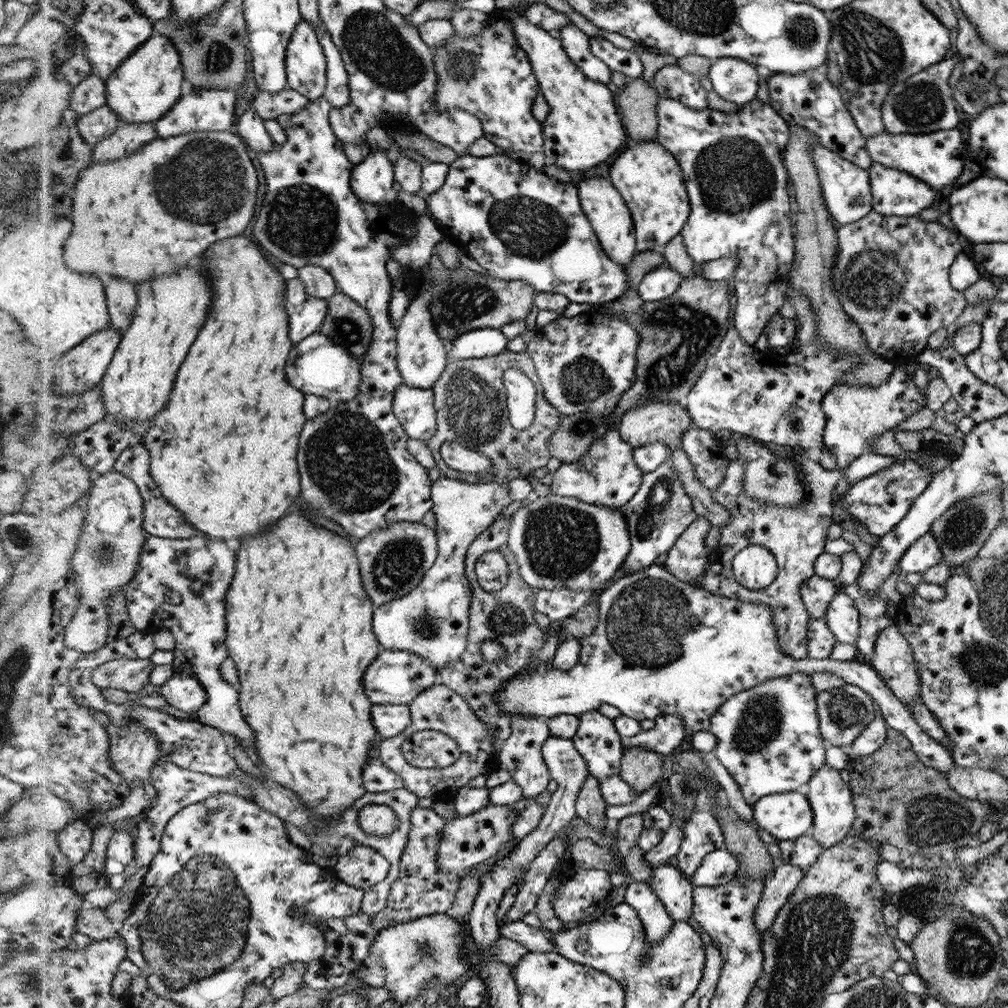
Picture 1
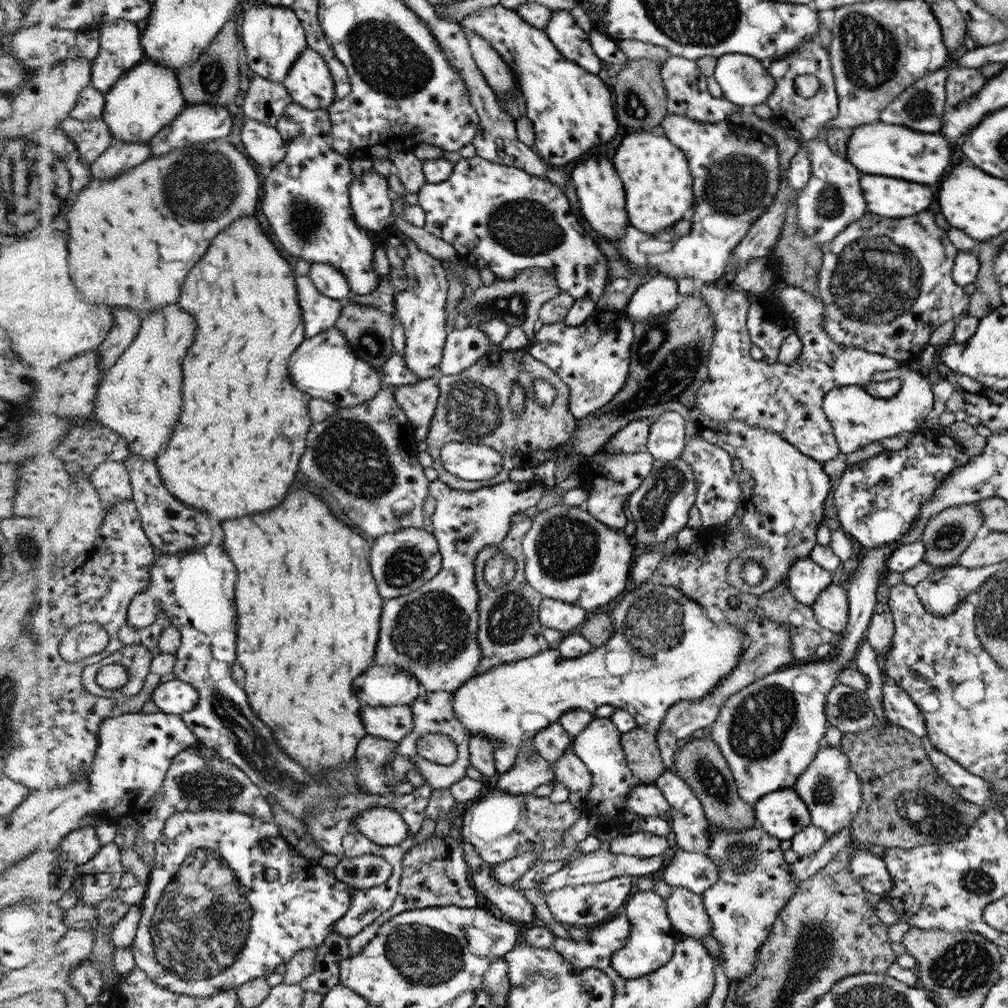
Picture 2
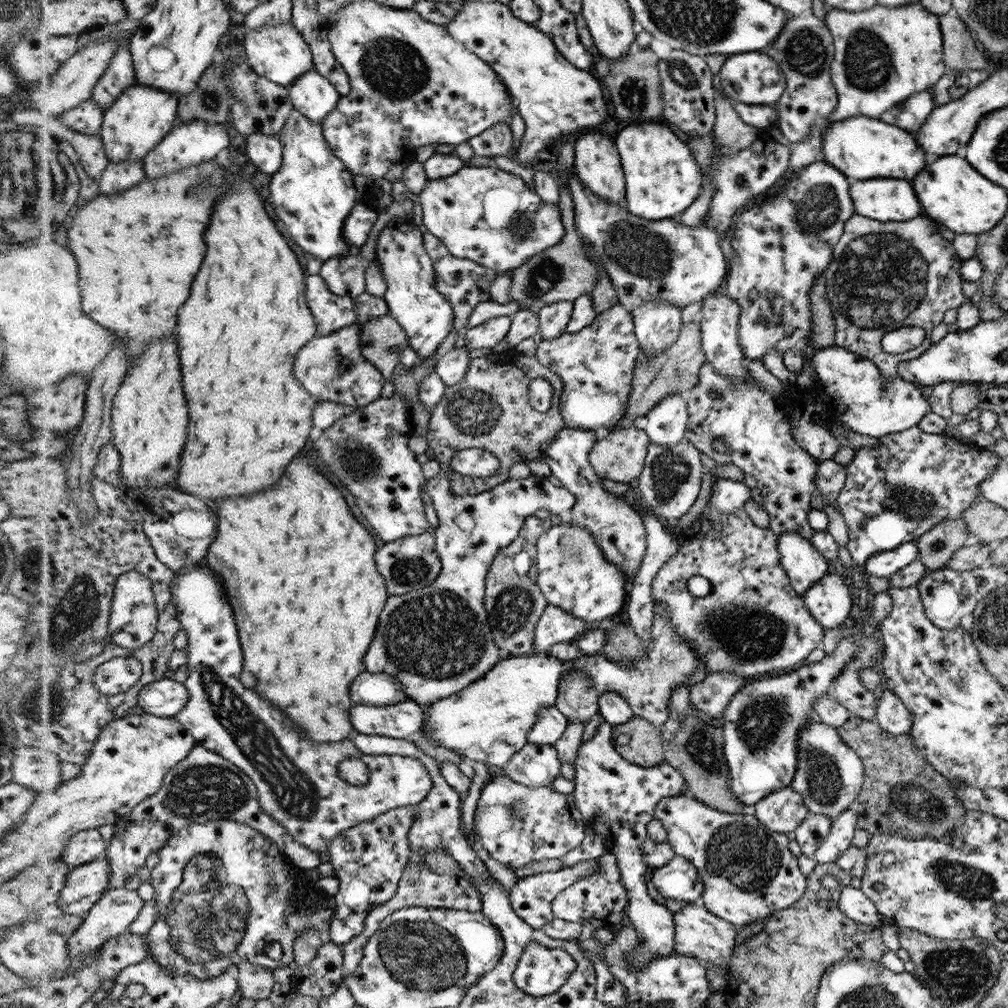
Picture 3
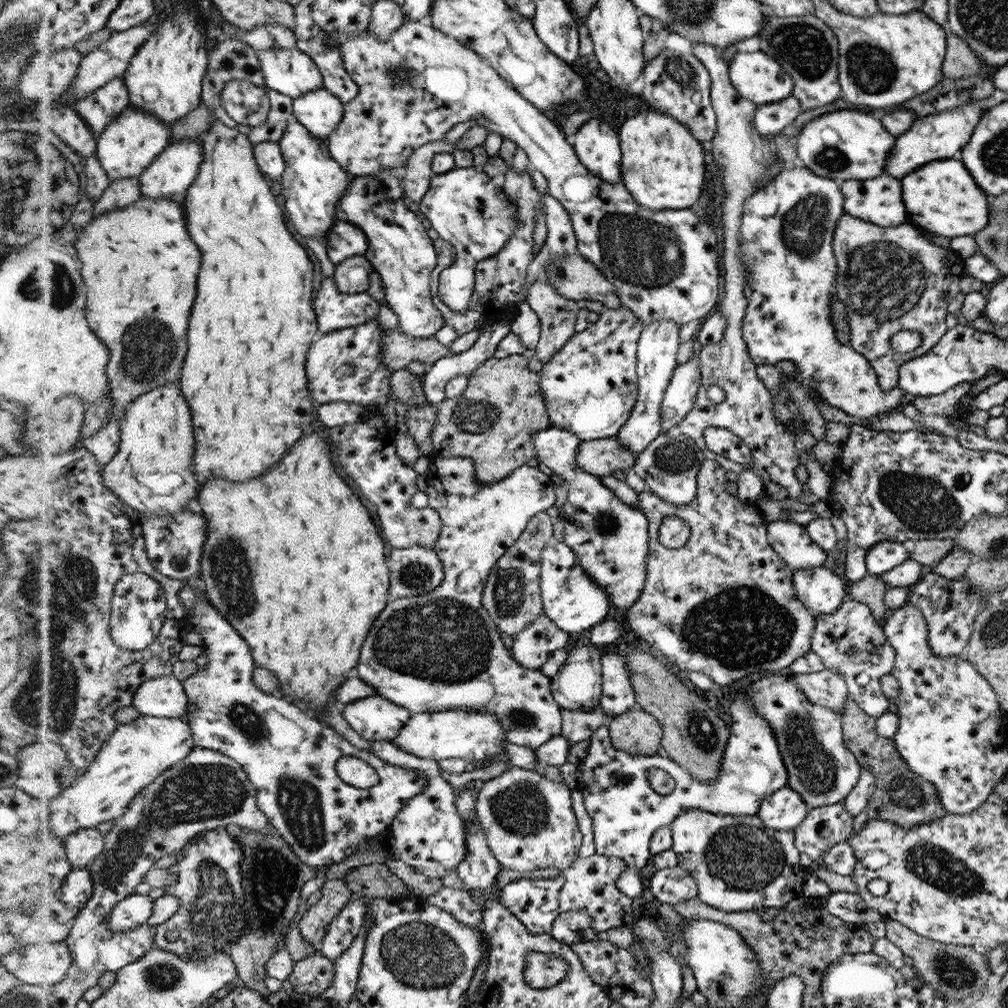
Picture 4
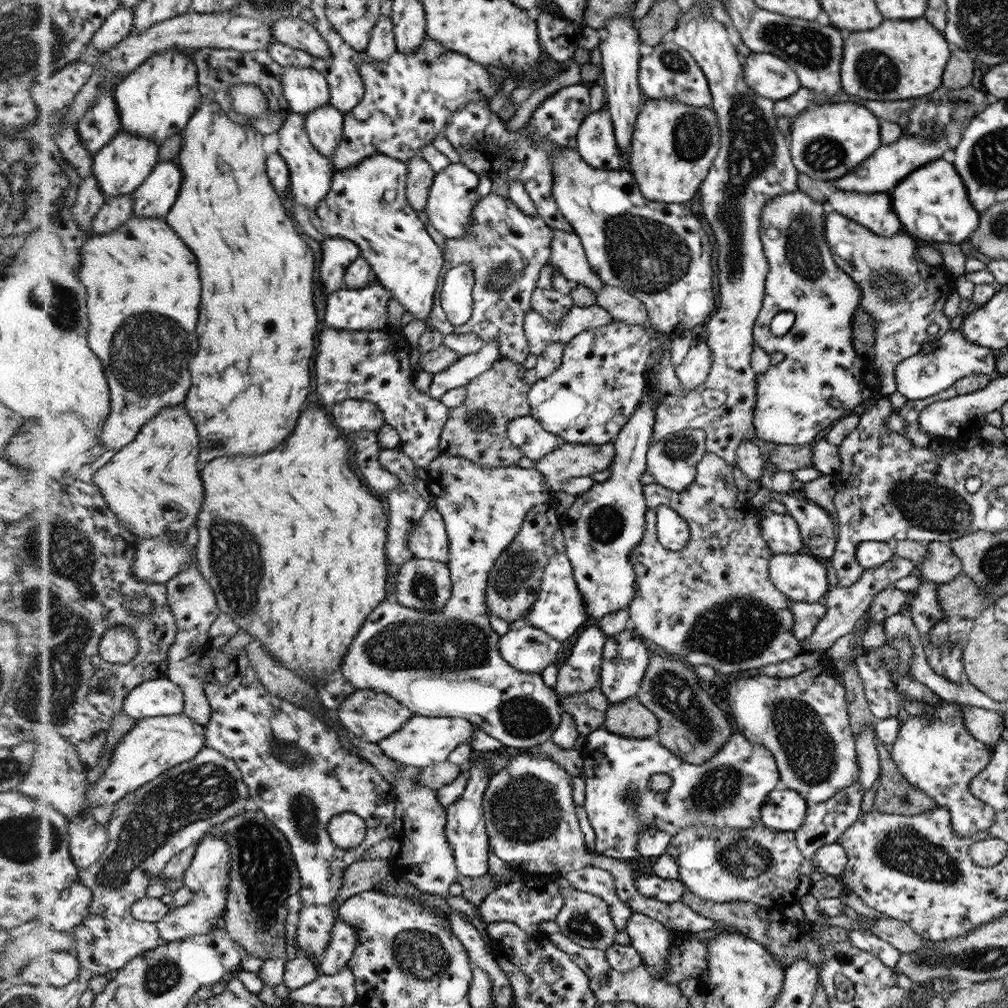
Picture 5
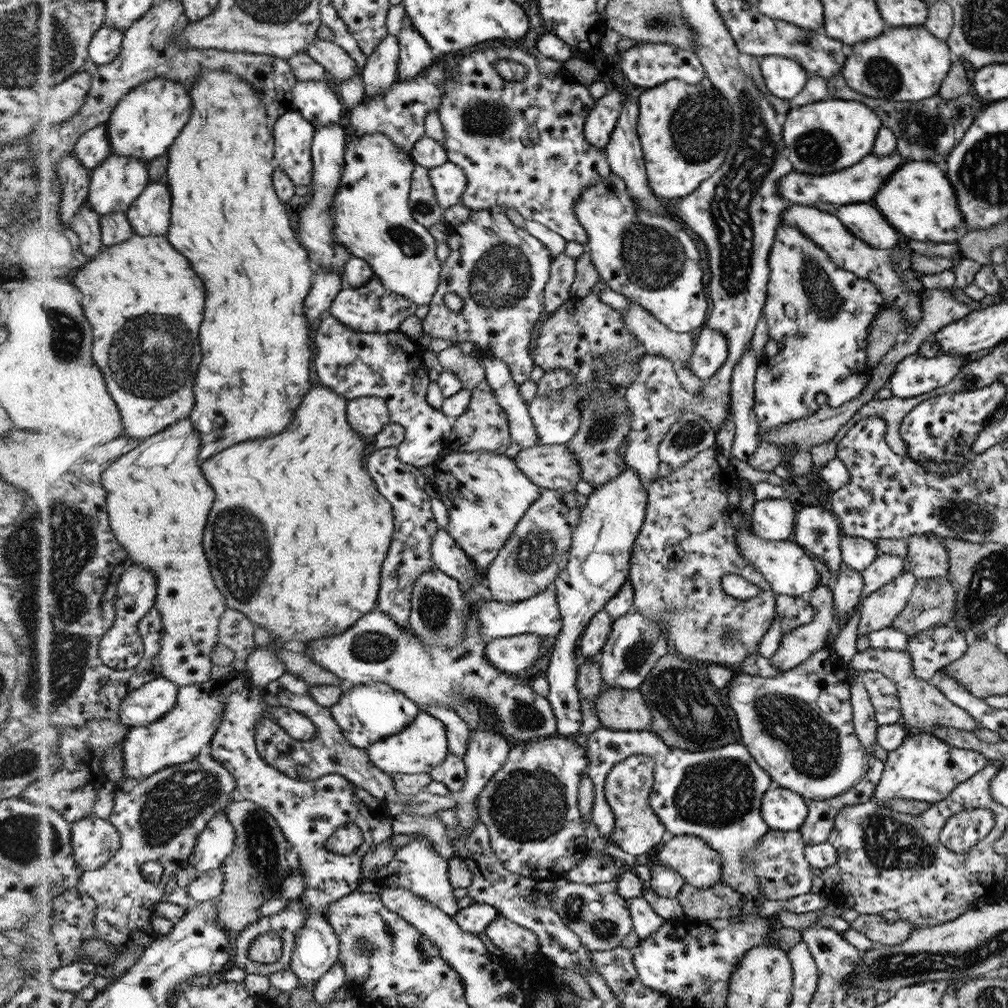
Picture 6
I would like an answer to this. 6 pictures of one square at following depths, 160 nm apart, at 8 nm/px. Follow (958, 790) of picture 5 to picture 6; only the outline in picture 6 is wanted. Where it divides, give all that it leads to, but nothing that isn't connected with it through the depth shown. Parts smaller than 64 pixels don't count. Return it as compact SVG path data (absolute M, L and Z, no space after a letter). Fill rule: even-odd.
M910 731L904 743L888 753L881 780L873 795L879 805L896 798L937 803L949 797L962 782L980 773L988 761L988 757L979 751L948 745L932 733ZM966 809L947 821L942 831L942 842L948 850L966 852L991 833L995 827L995 818L988 809Z

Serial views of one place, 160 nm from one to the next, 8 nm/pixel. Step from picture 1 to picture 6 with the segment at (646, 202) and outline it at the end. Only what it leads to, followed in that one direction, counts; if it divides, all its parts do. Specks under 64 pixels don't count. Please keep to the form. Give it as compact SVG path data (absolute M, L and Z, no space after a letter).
M672 78L646 89L639 96L638 133L642 142L646 169L655 193L660 198L684 198L692 194L707 178L716 173L727 158L731 144L733 110L727 98L713 85L704 88L702 83L687 83Z

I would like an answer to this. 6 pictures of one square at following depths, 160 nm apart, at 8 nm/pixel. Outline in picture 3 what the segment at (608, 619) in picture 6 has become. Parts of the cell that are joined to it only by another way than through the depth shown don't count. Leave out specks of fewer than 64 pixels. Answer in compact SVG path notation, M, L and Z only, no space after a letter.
M576 669L564 673L555 706L572 721L588 723L599 712L599 697L593 678Z

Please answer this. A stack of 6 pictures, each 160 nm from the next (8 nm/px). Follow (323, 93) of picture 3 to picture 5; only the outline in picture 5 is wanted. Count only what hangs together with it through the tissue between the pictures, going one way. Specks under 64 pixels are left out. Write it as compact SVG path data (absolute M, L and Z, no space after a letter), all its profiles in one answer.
M330 103L304 114L307 133L320 154L332 159L339 142L343 140L343 117Z

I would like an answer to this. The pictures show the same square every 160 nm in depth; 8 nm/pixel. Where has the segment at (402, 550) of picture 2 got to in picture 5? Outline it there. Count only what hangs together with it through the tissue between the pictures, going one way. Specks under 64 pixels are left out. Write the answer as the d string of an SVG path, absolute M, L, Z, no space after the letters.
M414 556L401 566L399 574L394 576L394 586L392 588L394 598L402 606L411 609L431 612L431 610L442 610L445 604L451 600L454 589L450 568L443 562L418 558Z

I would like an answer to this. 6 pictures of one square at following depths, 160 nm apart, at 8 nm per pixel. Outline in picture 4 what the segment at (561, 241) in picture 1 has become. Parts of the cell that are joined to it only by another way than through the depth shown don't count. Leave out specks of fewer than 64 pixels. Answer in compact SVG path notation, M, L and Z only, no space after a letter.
M476 166L454 167L448 172L434 174L428 192L419 202L420 211L429 221L429 226L438 232L440 239L450 243L458 254L453 266L442 271L438 278L437 295L450 311L464 312L468 309L475 286L474 267L504 248L518 224L517 206L490 180Z

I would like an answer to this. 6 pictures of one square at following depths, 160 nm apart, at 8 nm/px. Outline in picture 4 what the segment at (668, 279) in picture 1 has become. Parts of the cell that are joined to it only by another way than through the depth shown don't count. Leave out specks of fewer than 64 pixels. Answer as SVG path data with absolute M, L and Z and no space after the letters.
M657 320L648 325L643 325L643 333L640 334L638 343L638 401L635 403L631 417L618 431L619 442L622 442L623 446L631 450L636 456L639 456L662 432L660 414L662 414L663 399L667 392L667 386L677 368L681 344L679 328L680 325L671 320Z

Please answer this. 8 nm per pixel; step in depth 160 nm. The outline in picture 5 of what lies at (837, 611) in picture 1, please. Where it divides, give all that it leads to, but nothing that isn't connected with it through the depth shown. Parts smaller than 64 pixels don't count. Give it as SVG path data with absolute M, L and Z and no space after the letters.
M775 554L770 560L770 579L790 601L818 602L826 597L826 568L804 554Z

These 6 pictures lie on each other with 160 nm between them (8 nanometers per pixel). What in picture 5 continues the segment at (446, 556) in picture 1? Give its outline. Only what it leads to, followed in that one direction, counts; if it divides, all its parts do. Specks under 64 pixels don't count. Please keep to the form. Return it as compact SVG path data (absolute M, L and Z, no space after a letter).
M440 454L426 467L427 478L425 480L429 494L435 499L437 510L443 515L443 520L446 522L446 531L448 534L450 549L449 561L447 566L451 571L452 582L454 582L453 593L451 600L445 604L442 610L431 610L431 612L422 612L421 610L411 609L407 606L402 606L396 600L389 600L377 606L368 616L368 620L364 622L364 630L360 630L355 634L354 640L351 642L350 648L341 662L341 670L339 674L343 676L356 689L372 689L389 694L392 698L398 699L405 707L408 707L412 712L420 716L440 716L440 717L458 717L466 718L474 725L484 729L492 738L500 741L503 748L509 752L525 751L531 747L539 747L539 745L550 740L554 736L555 729L559 728L562 721L562 710L560 710L560 697L554 689L550 689L544 685L541 673L524 673L518 671L506 659L502 657L502 652L499 650L499 638L501 637L492 629L488 616L490 610L487 605L487 581L490 577L491 568L494 566L498 557L503 554L504 550L512 544L512 540L516 538L516 534L521 529L526 513L536 505L542 505L544 501L550 500L554 496L554 491L550 483L544 478L544 475L535 468L522 468L518 465L510 465L505 467L487 467L472 462L471 459L462 457L451 457Z

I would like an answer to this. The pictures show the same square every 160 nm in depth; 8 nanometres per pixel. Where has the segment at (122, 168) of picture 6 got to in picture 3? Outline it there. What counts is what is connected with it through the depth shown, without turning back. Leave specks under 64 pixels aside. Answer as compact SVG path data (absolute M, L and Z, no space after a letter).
M136 82L110 110L105 112L105 123L100 135L107 146L111 162L145 160L178 126L181 121L180 105L180 95Z

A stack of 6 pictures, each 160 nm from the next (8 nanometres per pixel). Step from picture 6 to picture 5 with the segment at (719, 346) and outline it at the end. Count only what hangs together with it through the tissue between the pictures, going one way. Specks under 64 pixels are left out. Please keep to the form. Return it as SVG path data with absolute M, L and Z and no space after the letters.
M700 340L697 345L687 352L682 364L675 367L678 382L687 391L700 386L710 376L713 365L713 354L706 341Z

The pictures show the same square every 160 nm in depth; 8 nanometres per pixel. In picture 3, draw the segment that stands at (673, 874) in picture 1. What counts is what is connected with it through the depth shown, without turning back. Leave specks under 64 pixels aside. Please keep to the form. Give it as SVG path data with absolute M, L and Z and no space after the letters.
M701 901L690 902L679 912L674 912L675 945L673 952L684 956L693 956L714 966L730 965L733 953L736 952L736 934L738 929L731 922L708 912Z

